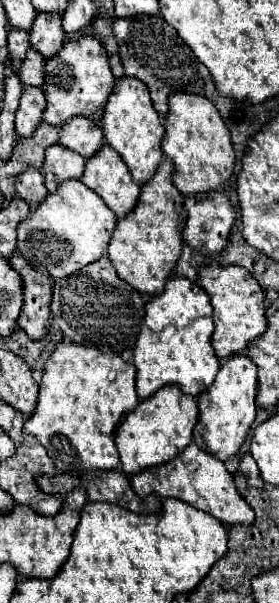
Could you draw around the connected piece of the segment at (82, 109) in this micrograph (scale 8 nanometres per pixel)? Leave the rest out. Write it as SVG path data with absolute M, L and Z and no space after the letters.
M84 36L80 40L66 42L58 56L46 60L44 94L48 100L48 108L44 120L52 126L64 126L66 120L72 116L86 116L94 122L100 122L114 84L116 78L112 76L108 54L94 36Z

